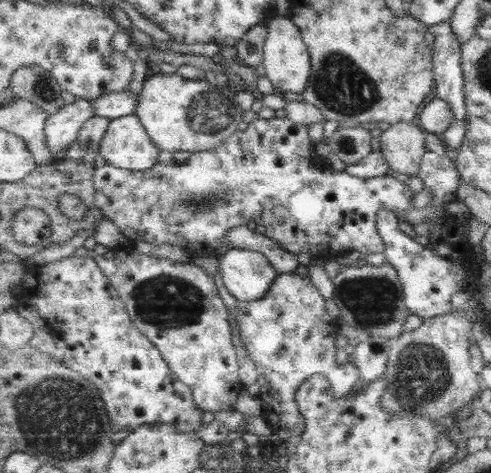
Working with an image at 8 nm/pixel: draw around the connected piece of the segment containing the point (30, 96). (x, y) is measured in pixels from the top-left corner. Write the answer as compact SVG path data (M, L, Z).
M41 65L21 67L13 73L10 84L13 97L21 97L41 106L50 116L60 112L65 102L61 98L59 81Z

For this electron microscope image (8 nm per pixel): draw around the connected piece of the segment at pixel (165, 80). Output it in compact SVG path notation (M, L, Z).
M152 69L140 92L140 104L136 116L142 120L153 143L161 150L169 153L184 151L197 153L218 150L243 124L245 108L233 98L235 90L230 86L211 84L206 79L186 79L179 73L160 73Z

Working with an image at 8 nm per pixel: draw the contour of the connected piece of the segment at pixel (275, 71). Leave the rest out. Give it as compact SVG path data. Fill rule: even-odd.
M277 15L267 24L269 34L264 48L264 59L260 71L273 84L274 88L287 96L300 96L312 78L312 56L304 41L299 25L285 15Z

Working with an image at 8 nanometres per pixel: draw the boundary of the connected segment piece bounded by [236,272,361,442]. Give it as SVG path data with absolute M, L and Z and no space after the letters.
M281 272L273 283L268 295L261 300L239 301L239 316L236 323L241 327L241 339L247 345L247 352L253 360L259 373L255 391L264 406L263 415L271 423L273 434L285 442L287 439L299 438L305 432L305 417L296 401L297 392L315 375L323 374L334 389L335 396L344 397L356 388L360 382L361 371L354 365L339 366L337 356L338 321L334 321L327 312L325 298L310 276L299 273Z

